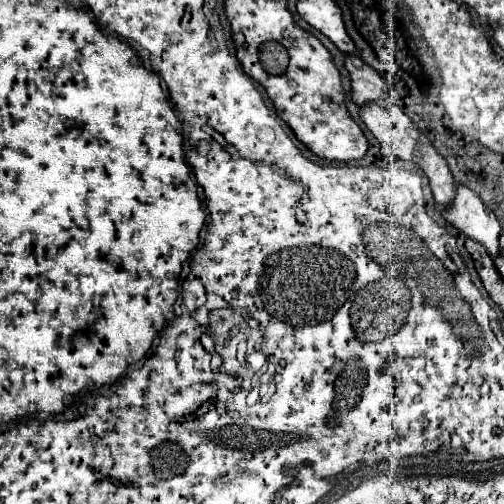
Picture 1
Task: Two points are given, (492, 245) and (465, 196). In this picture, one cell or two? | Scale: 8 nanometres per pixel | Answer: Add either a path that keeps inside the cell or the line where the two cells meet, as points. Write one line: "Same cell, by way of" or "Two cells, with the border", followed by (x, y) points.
Same cell, by way of (478, 223), (460, 207)

